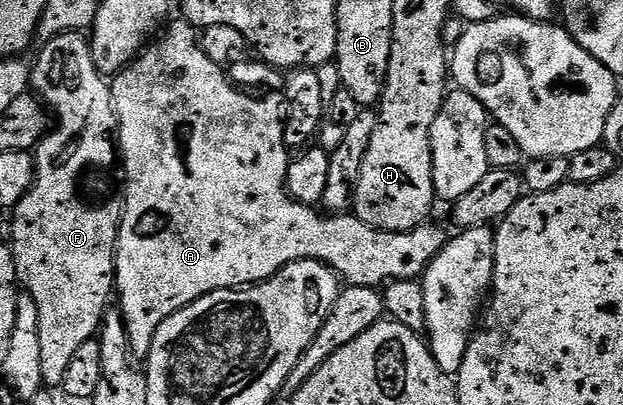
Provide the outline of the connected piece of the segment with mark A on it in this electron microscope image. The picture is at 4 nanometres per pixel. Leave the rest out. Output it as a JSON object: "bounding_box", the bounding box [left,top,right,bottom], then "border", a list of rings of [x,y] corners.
{"bounding_box":[110,18,448,357],"border":[[[182,18],[176,20],[176,24],[168,23],[162,35],[150,46],[144,47],[143,51],[110,81],[111,100],[115,103],[115,116],[119,120],[117,139],[125,173],[125,187],[122,189],[123,217],[119,223],[119,237],[115,247],[115,292],[117,304],[119,300],[117,308],[127,331],[127,342],[131,347],[132,357],[147,357],[157,326],[161,326],[165,318],[189,306],[197,298],[222,288],[245,288],[252,284],[261,284],[270,276],[278,274],[286,264],[298,260],[320,260],[335,272],[340,281],[350,286],[379,288],[393,280],[419,280],[431,259],[446,246],[448,233],[443,233],[437,225],[431,224],[432,222],[424,222],[410,232],[386,232],[361,222],[354,214],[324,214],[318,207],[294,200],[287,192],[289,149],[283,140],[284,97],[279,94],[250,96],[252,94],[250,91],[236,87],[225,71],[224,65],[213,62],[213,59],[205,54],[200,44],[200,33],[195,25],[187,23]]]}

